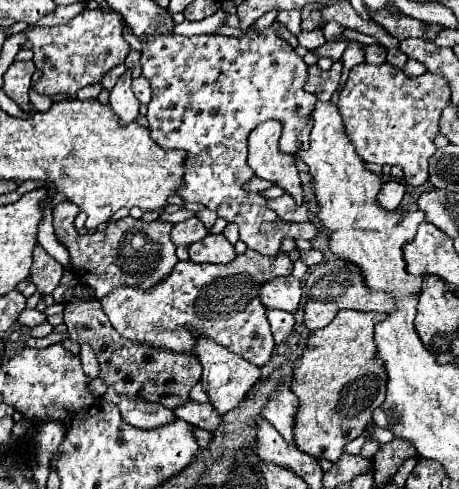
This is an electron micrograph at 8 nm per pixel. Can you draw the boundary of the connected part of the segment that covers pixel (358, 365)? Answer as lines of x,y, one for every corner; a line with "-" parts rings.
342,309
338,311
332,323
312,333
308,347
304,349
304,355
294,367
294,383
290,387
300,401
300,409
294,425
296,447
300,451
312,457
330,459
332,463
338,461
340,455
344,453
344,445
362,433
366,423
370,423
372,419
372,411
380,407
382,401
386,399
386,369
382,365
382,359
378,359
378,349
374,343
374,327
384,317
386,313

